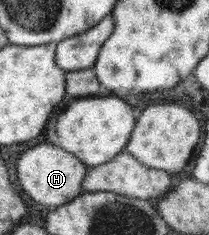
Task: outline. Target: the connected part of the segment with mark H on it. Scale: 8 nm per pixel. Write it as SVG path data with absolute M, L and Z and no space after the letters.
M37 145L25 151L17 163L17 177L21 187L31 195L33 201L46 207L56 208L65 205L83 192L83 178L89 167L79 161L75 155L59 149L55 145Z

